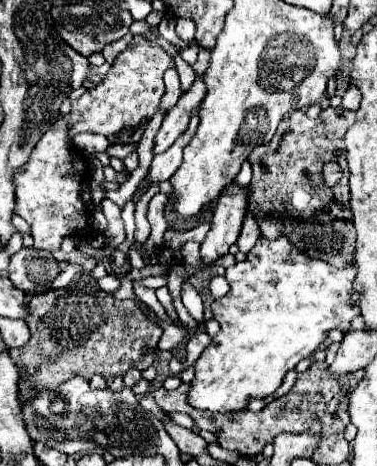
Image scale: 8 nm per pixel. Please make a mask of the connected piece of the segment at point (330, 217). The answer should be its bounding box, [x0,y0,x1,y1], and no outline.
[248,106,356,266]

